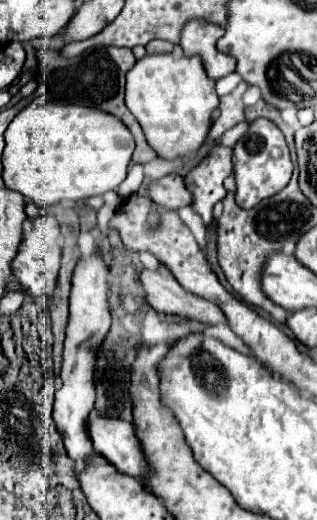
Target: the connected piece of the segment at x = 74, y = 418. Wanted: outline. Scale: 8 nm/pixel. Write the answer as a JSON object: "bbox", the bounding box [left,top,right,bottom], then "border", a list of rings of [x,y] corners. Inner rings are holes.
{"bbox":[54,253,110,461],"border":[[[92,253],[82,259],[72,277],[70,293],[70,319],[64,339],[64,361],[62,361],[62,387],[56,391],[54,401],[54,421],[64,439],[64,447],[74,461],[88,461],[94,455],[92,441],[86,431],[86,421],[94,409],[94,375],[96,375],[96,353],[110,329],[108,311],[108,267],[100,253]]]}

